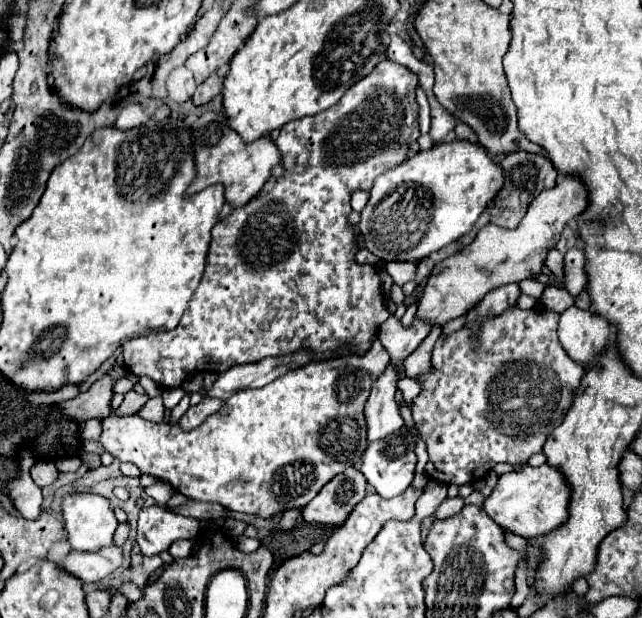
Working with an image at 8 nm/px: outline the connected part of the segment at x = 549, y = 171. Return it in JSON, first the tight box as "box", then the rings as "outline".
{"box":[491,151,559,229],"outline":[[[515,151],[509,153],[503,161],[503,175],[505,175],[505,185],[503,189],[497,193],[497,197],[493,199],[493,213],[491,213],[491,223],[505,227],[505,229],[515,229],[521,219],[525,217],[525,211],[529,207],[529,203],[533,201],[533,197],[537,197],[543,189],[551,189],[557,179],[559,179],[559,171],[553,167],[551,159],[543,157],[543,155],[533,155],[533,153],[525,153],[525,151]]]}

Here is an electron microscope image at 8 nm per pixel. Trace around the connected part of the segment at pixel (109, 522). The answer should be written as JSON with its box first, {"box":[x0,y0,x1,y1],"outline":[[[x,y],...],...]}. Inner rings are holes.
{"box":[63,493,119,551],"outline":[[[73,493],[63,499],[67,539],[77,551],[95,551],[113,545],[119,521],[109,499],[93,493]]]}

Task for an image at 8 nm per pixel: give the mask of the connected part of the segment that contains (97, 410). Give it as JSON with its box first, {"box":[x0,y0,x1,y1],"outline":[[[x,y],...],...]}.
{"box":[59,375,113,421],"outline":[[[103,375],[99,381],[95,381],[87,391],[79,393],[71,401],[59,403],[63,413],[75,421],[87,421],[87,419],[105,419],[113,413],[111,407],[111,397],[113,380],[109,375]]]}

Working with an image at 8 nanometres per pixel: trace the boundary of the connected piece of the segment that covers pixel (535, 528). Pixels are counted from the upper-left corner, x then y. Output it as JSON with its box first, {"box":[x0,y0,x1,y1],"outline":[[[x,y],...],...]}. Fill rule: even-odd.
{"box":[483,463,571,537],"outline":[[[543,463],[539,467],[525,467],[521,471],[501,475],[497,487],[485,499],[483,509],[503,529],[509,529],[521,537],[539,537],[559,529],[569,519],[569,499],[571,489],[567,479],[563,479],[561,469]]]}

